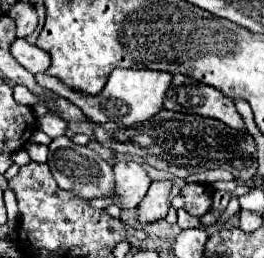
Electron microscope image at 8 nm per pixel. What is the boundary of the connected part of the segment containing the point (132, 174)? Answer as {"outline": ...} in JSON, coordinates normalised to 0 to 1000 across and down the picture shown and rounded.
{"outline":[[[466,624],[436,632],[436,733],[443,733],[443,779],[345,779],[360,810],[398,810],[413,795],[443,795],[451,810],[511,810],[534,771],[549,764],[557,733],[572,717],[572,694],[557,686],[549,655],[511,624]]]}

